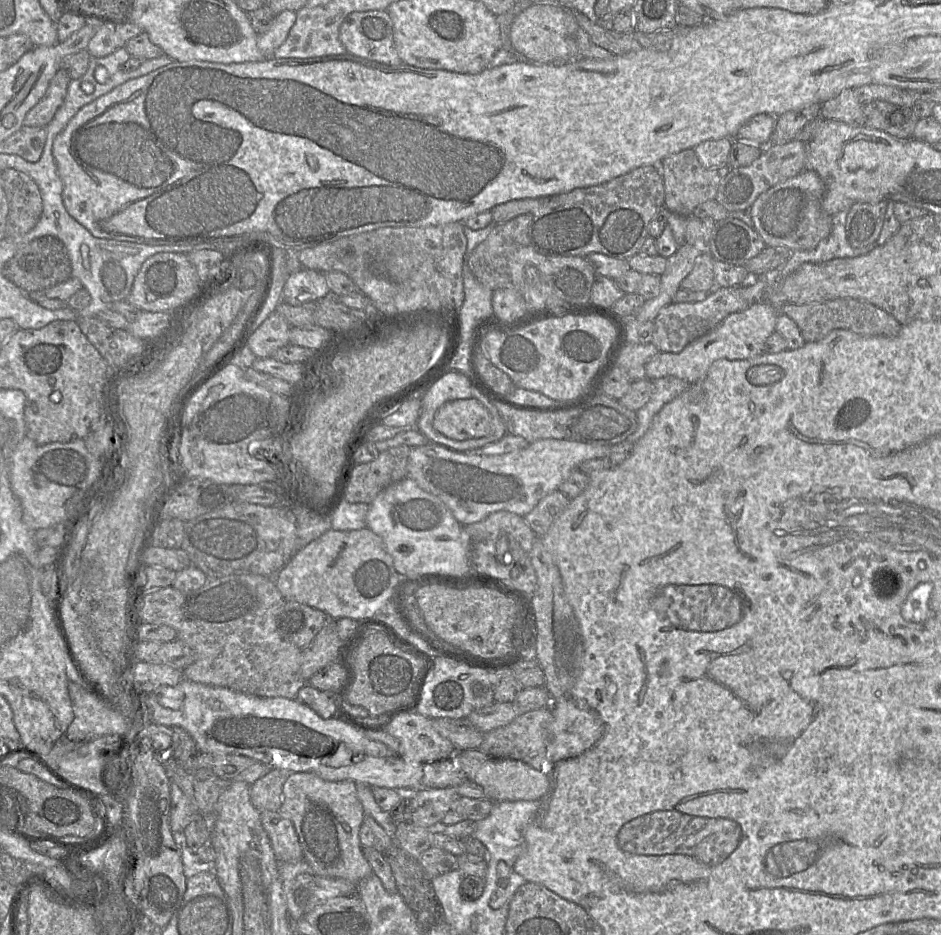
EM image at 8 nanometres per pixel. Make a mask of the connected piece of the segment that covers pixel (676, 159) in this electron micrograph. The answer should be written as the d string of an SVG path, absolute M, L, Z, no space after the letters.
M694 149L671 154L665 157L657 167L664 184L664 208L670 213L681 215L687 219L693 216L694 209L699 205L707 201L715 201L719 184L731 170L728 164L717 169L705 169L700 164Z

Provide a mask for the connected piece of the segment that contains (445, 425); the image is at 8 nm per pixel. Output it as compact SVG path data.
M458 399L437 410L433 428L451 440L478 439L492 434L492 418L478 399Z

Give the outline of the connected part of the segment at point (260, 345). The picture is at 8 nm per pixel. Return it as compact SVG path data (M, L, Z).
M276 311L250 335L248 347L257 358L268 358L278 349L288 346L290 325Z

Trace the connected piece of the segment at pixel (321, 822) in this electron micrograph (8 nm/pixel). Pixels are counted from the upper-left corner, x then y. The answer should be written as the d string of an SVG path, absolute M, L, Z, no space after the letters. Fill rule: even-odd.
M310 772L292 773L283 785L282 804L279 812L292 822L303 858L318 876L342 878L358 884L373 873L371 866L363 856L359 840L359 831L365 813L357 795L356 783L353 781L331 782Z

